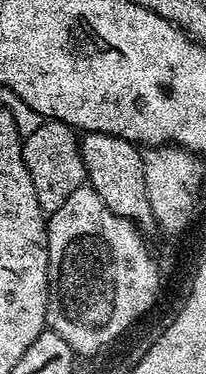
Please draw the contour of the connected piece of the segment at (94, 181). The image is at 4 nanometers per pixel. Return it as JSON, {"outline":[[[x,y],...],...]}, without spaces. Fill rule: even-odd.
{"outline":[[[88,132],[81,137],[80,154],[89,187],[100,194],[104,206],[108,206],[112,214],[120,214],[139,226],[153,221],[152,208],[145,190],[145,162],[139,145],[133,144],[131,140],[116,138],[112,134]]]}

